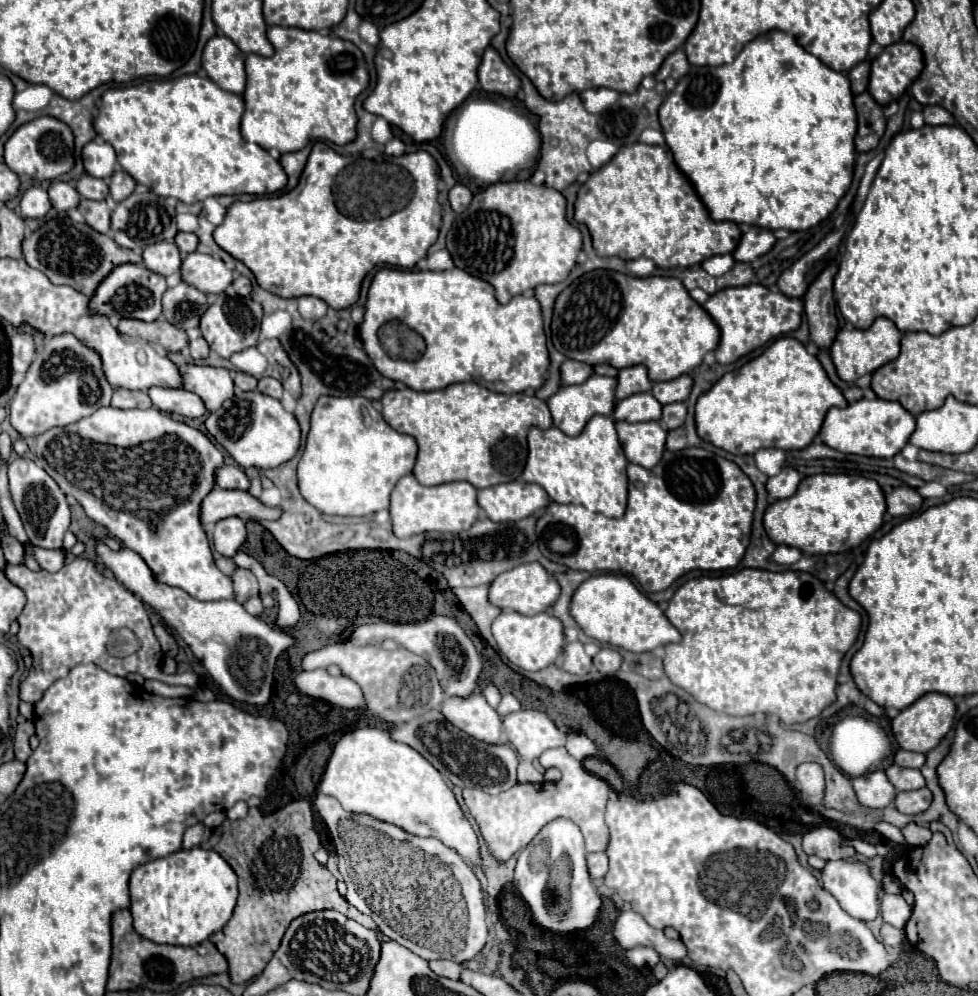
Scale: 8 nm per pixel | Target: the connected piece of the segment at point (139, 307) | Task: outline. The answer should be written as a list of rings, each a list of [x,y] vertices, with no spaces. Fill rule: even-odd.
[[[124,263],[124,265],[118,265],[110,275],[106,275],[100,281],[94,295],[90,297],[88,307],[92,315],[104,315],[110,321],[120,321],[124,317],[140,319],[140,321],[154,321],[162,313],[160,299],[164,291],[166,291],[166,279],[162,275],[148,271],[146,267],[142,267],[142,263],[140,265]]]

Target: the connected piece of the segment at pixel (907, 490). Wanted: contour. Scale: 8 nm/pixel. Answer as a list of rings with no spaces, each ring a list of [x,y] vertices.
[[[902,485],[902,487],[896,487],[890,495],[886,495],[886,505],[892,517],[910,517],[920,509],[922,497],[918,495],[916,489]]]

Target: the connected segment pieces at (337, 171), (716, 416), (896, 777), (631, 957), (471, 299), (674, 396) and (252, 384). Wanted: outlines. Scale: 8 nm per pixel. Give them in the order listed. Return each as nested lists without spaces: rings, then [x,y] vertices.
[[[316,143],[310,151],[308,163],[300,175],[298,185],[284,195],[276,195],[276,197],[260,197],[254,201],[234,201],[224,217],[224,223],[218,225],[214,229],[214,241],[226,251],[230,253],[234,259],[240,259],[256,277],[258,285],[278,297],[302,297],[302,295],[310,295],[310,297],[318,297],[322,301],[326,301],[332,309],[346,309],[350,305],[354,305],[358,301],[360,295],[360,283],[364,279],[364,275],[374,269],[376,265],[394,265],[394,267],[404,267],[410,269],[414,267],[428,251],[428,247],[438,239],[438,229],[440,229],[440,205],[436,201],[438,197],[438,179],[440,179],[440,169],[434,161],[434,157],[426,151],[416,151],[410,155],[400,155],[400,157],[388,157],[388,155],[378,155],[376,159],[350,159],[344,155],[338,155],[334,149],[330,149],[326,143]]]
[[[780,337],[770,343],[762,355],[750,359],[740,369],[726,373],[708,391],[704,391],[696,401],[694,419],[700,439],[734,455],[752,455],[762,447],[776,447],[786,451],[804,449],[820,431],[826,411],[834,405],[846,407],[848,401],[840,393],[840,389],[836,389],[836,385],[828,379],[820,361],[810,355],[798,339]]]
[[[890,765],[886,771],[886,777],[888,781],[898,789],[898,791],[912,791],[912,789],[922,789],[926,783],[924,783],[924,777],[918,769],[904,769],[904,767],[898,767],[898,765]]]
[[[650,947],[630,949],[630,951],[626,951],[626,957],[635,967],[656,967],[660,961],[658,953]]]
[[[384,267],[372,279],[364,309],[364,321],[360,323],[358,333],[372,365],[384,377],[402,381],[414,391],[436,391],[452,383],[474,381],[490,391],[510,395],[522,393],[528,387],[538,389],[544,383],[544,373],[550,361],[540,303],[534,297],[516,295],[510,303],[500,305],[490,283],[456,267],[440,273]]]
[[[680,375],[678,379],[672,381],[662,381],[662,383],[654,383],[652,385],[652,395],[662,403],[676,403],[676,401],[684,401],[690,395],[692,389],[692,379],[688,375]]]
[[[234,373],[234,385],[242,391],[254,391],[256,389],[256,377],[246,375],[246,373]]]

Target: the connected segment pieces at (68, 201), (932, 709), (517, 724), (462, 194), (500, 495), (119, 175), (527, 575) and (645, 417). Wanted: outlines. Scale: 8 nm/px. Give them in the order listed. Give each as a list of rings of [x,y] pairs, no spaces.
[[[52,181],[52,185],[48,187],[48,197],[56,211],[66,211],[80,203],[78,191],[70,183],[64,183],[64,181]]]
[[[926,693],[920,699],[916,699],[912,705],[908,705],[906,709],[902,709],[892,719],[892,723],[890,723],[890,727],[892,727],[892,739],[894,739],[894,743],[900,749],[928,753],[950,731],[954,713],[956,713],[956,705],[954,705],[954,701],[948,695],[942,695],[942,693]]]
[[[522,709],[504,717],[504,731],[512,747],[526,761],[534,761],[550,747],[562,747],[566,733],[562,733],[546,713]]]
[[[456,183],[456,185],[450,189],[448,199],[450,199],[450,205],[452,205],[454,213],[462,213],[462,211],[468,207],[468,203],[470,203],[472,193],[470,193],[470,189],[468,189],[468,187],[464,187],[464,185]]]
[[[524,481],[500,483],[478,491],[478,505],[492,521],[518,521],[548,505],[548,493],[540,485]]]
[[[118,169],[110,179],[108,179],[108,187],[110,187],[110,197],[114,201],[122,201],[126,199],[126,195],[132,193],[132,189],[136,187],[136,181],[122,169]]]
[[[522,563],[510,571],[500,573],[488,589],[488,601],[500,609],[512,609],[522,615],[538,615],[554,605],[554,601],[560,595],[560,587],[540,563]]]
[[[634,393],[622,401],[616,401],[612,417],[616,421],[658,421],[662,415],[662,405],[650,393]]]

